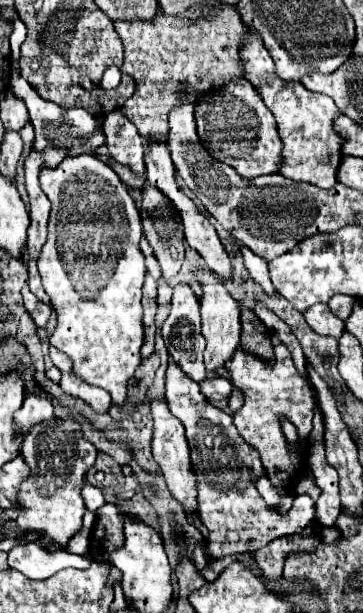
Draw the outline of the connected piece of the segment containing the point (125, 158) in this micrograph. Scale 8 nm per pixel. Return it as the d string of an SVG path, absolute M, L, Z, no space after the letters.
M120 112L106 114L102 126L106 134L106 146L110 148L112 158L128 166L132 174L146 176L144 140L140 138L136 126L132 126L132 122Z

